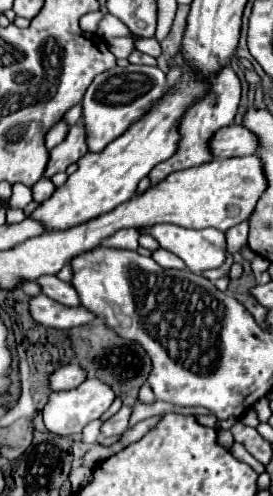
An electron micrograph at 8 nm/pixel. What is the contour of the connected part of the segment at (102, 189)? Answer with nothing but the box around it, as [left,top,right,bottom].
[31,74,207,232]

